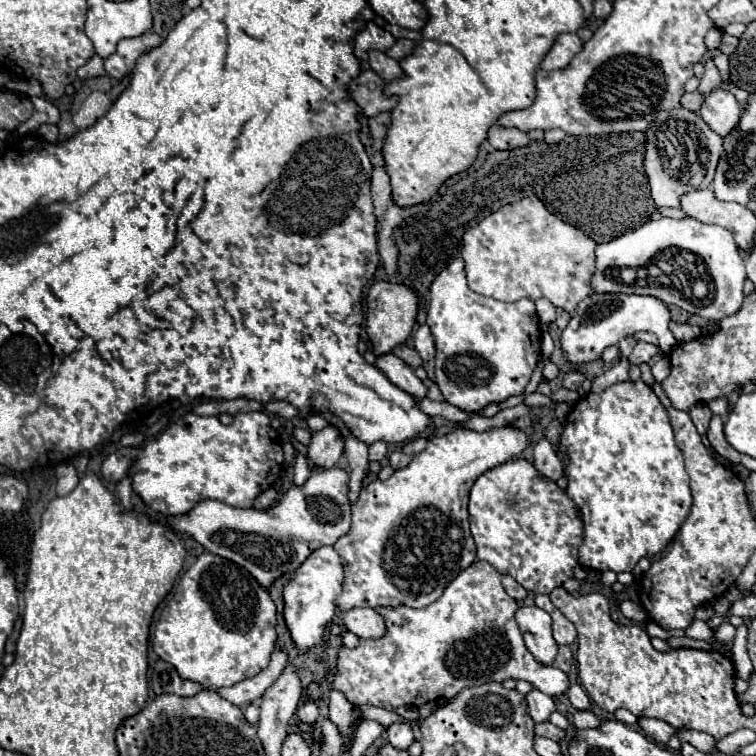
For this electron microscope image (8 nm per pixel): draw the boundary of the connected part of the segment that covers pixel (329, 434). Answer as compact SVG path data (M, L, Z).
M327 425L321 431L313 433L313 439L309 443L309 467L323 467L329 469L337 465L337 461L343 455L343 435L337 427Z

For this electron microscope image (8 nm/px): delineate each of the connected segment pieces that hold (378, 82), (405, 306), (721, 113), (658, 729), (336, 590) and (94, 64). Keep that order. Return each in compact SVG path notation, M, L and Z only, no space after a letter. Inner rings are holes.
M373 69L363 71L357 79L351 81L349 93L359 103L365 117L375 117L383 111L391 111L397 105L397 95L387 97L383 87L385 81Z
M377 281L367 295L367 335L373 345L373 355L375 357L387 355L397 345L405 343L413 331L415 315L417 315L417 297L409 287L389 281Z
M715 89L705 97L703 107L699 109L701 119L721 137L729 135L741 119L741 107L731 91Z
M641 717L637 725L641 727L641 731L643 731L645 735L649 735L651 739L655 739L655 741L657 741L657 743L661 743L661 745L667 745L669 737L671 737L671 735L675 735L675 729L673 729L671 725L667 725L665 721L659 721L659 719Z
M319 547L313 551L297 571L293 571L289 583L283 587L283 619L291 633L291 641L299 651L309 651L323 641L327 625L335 617L335 599L341 593L343 567L333 547Z
M93 55L93 59L91 59L87 65L83 65L83 67L77 71L77 75L79 75L81 79L91 79L91 77L101 77L101 75L105 75L103 59L101 59L99 55Z

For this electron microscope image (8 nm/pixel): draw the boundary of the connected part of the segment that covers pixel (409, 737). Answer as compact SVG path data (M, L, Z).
M393 723L387 729L387 741L395 749L401 749L401 751L409 749L409 745L415 741L413 739L413 731L411 731L411 725L409 723Z

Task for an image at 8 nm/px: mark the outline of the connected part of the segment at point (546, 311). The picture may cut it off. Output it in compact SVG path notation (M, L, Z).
M537 299L537 315L541 319L541 323L553 323L555 321L555 307L553 303L549 303L549 299Z

